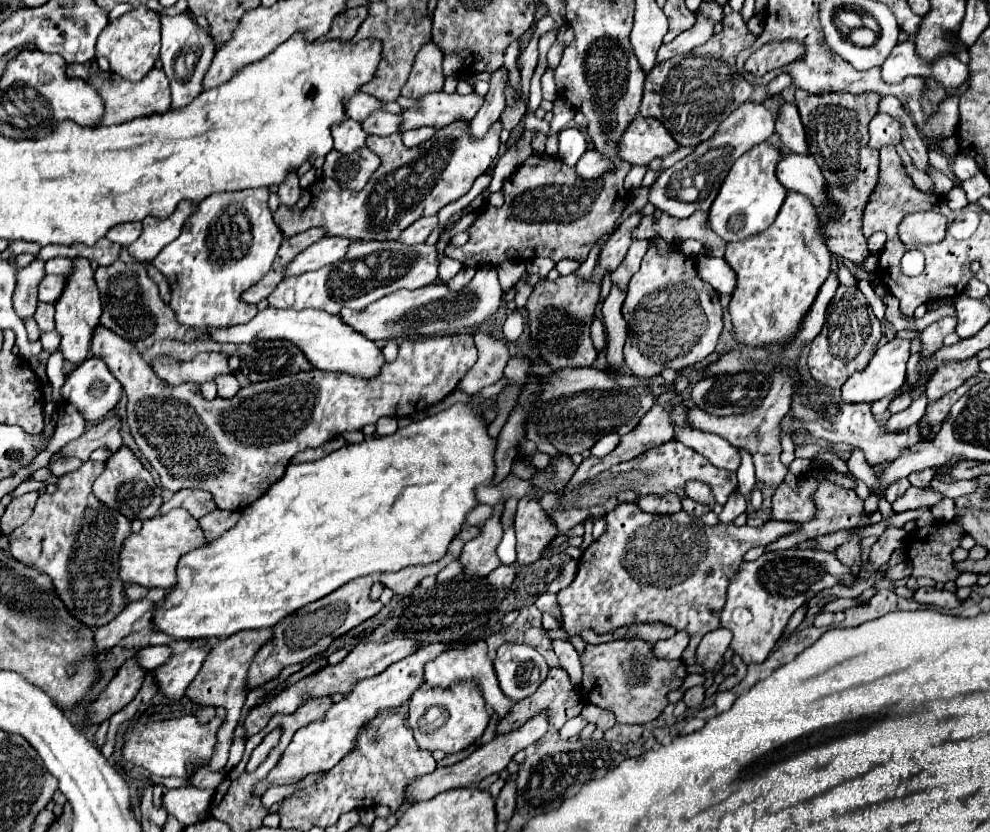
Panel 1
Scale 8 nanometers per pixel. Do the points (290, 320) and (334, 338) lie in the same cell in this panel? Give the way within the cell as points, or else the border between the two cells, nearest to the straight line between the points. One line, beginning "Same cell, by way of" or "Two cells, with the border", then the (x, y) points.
Same cell, by way of (311, 333)

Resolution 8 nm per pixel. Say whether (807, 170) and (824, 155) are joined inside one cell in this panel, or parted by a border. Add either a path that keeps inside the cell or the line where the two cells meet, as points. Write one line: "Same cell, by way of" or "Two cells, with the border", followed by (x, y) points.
Two cells, with the border (810, 155), (813, 156), (817, 165), (823, 170), (823, 175), (828, 185), (828, 194), (844, 211)

